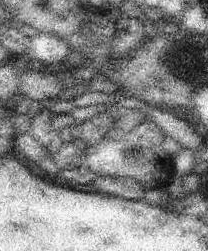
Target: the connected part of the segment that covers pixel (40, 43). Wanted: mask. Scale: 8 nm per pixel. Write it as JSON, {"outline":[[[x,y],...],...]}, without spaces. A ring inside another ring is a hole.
{"outline":[[[44,31],[32,37],[27,50],[32,59],[43,61],[46,65],[62,63],[72,52],[72,46],[63,37]]]}

